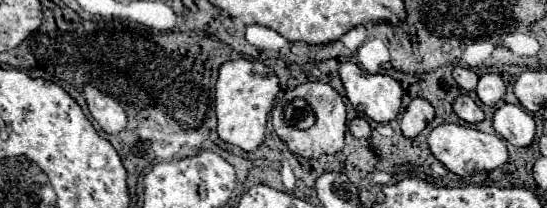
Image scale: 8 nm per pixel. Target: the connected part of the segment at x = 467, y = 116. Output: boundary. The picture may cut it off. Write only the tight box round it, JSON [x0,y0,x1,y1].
[453,95,483,123]

